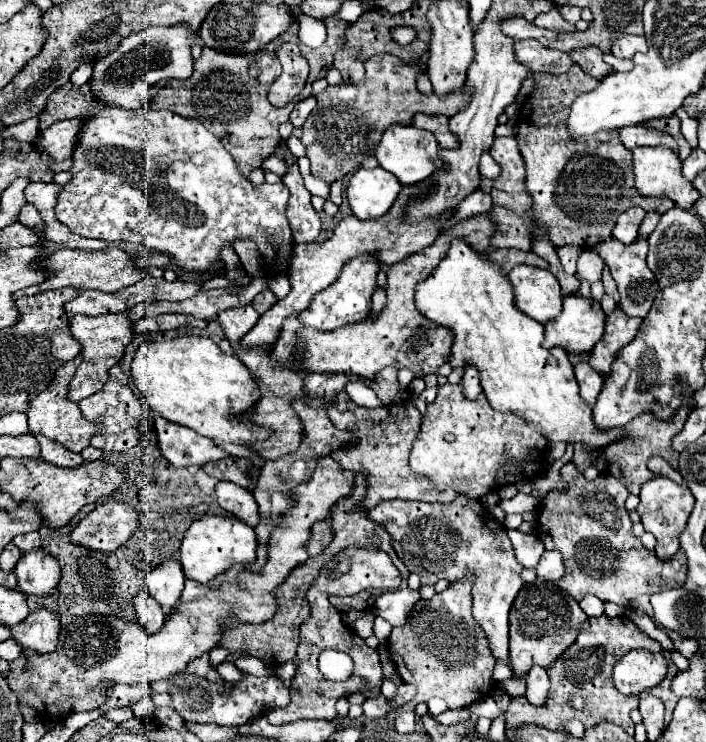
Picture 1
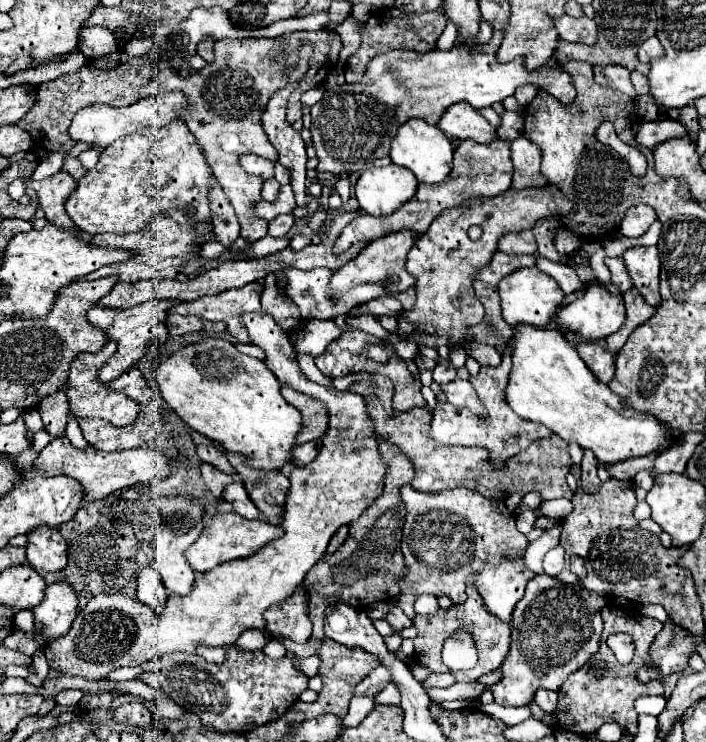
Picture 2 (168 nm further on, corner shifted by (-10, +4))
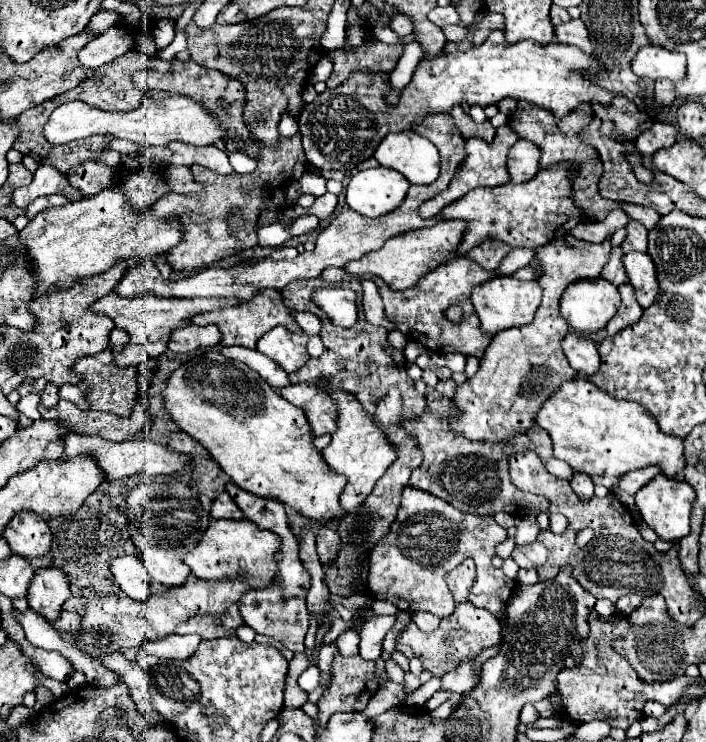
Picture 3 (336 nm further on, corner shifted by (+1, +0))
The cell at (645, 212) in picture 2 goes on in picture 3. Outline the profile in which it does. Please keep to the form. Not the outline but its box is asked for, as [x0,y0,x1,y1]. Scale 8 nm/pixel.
[622,220,648,252]

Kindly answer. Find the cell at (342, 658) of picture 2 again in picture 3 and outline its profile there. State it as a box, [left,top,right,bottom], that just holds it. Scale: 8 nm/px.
[318,654,378,724]

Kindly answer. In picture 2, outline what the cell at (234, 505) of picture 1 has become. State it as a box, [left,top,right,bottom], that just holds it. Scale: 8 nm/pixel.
[223,480,259,518]

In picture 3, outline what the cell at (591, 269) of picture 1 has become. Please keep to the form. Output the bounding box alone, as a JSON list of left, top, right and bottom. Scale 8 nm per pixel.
[623,204,660,228]

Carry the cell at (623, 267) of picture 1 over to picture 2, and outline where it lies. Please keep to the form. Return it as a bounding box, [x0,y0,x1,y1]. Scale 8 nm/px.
[623,246,661,306]

